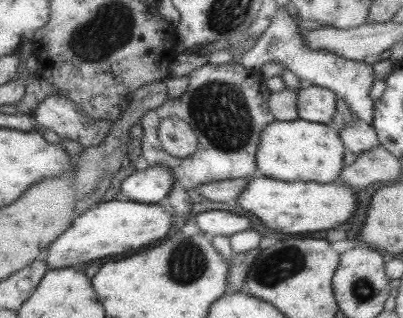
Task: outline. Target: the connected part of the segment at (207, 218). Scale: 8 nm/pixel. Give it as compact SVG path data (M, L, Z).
M201 211L193 219L203 233L229 237L233 233L249 229L249 219L229 211Z

